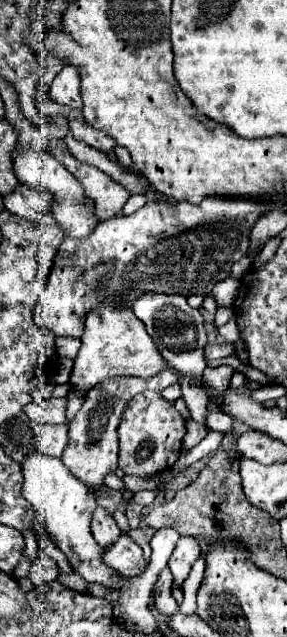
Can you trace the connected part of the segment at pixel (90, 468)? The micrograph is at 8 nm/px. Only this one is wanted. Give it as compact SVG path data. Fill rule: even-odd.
M162 371L156 377L150 379L138 379L138 377L114 377L108 381L98 383L94 391L86 393L86 401L82 409L76 413L76 417L70 421L70 443L62 455L62 463L70 469L70 473L86 483L90 491L98 491L98 487L104 483L104 477L108 473L114 473L118 469L118 423L126 409L126 403L146 389L162 391L168 385L176 383L174 371Z

